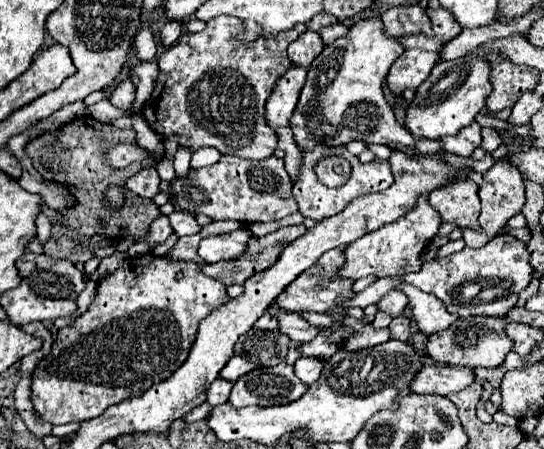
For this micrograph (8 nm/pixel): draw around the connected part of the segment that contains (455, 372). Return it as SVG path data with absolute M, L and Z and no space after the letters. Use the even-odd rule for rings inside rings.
M427 364L411 382L411 390L417 394L449 396L449 394L465 390L473 382L475 382L475 372L471 368Z

